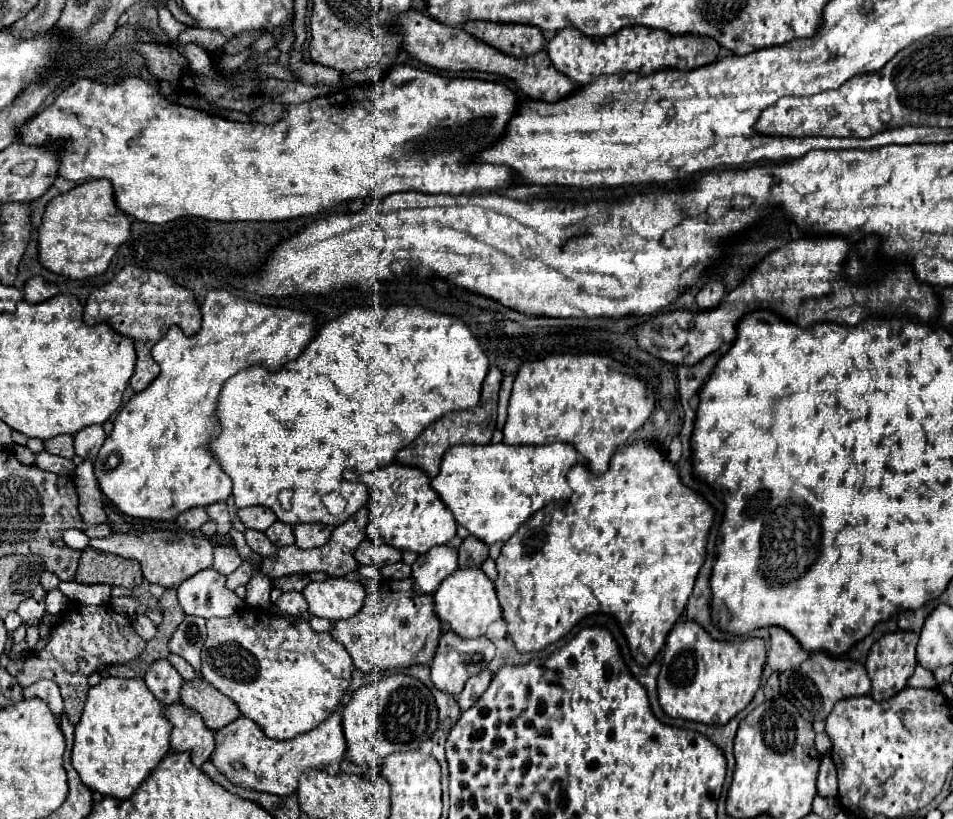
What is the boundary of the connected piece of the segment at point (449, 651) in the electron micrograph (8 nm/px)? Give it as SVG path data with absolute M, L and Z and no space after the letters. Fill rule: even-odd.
M454 632L442 634L438 650L436 650L436 658L432 660L432 682L434 682L434 686L442 692L458 696L468 678L478 676L482 670L486 670L488 662L494 658L494 650L496 650L494 644L486 636L472 638L472 640L460 640Z

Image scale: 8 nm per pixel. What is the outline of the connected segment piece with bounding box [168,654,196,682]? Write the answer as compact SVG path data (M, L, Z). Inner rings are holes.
M170 654L168 656L168 662L178 670L178 674L188 682L188 680L192 680L192 678L196 678L196 670L192 670L192 666L184 660L184 658L180 658L180 656L176 656L176 654Z

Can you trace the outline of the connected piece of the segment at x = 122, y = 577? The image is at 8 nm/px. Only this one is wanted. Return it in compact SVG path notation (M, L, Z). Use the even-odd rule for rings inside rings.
M84 548L74 582L78 584L108 584L134 588L144 580L140 564L134 560L124 560L94 548Z

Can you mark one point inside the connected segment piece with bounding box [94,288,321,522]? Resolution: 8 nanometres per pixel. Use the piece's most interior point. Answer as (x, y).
(161, 436)

